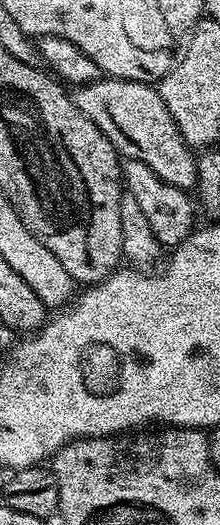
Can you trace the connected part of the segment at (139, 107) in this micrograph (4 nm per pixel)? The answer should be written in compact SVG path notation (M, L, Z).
M102 78L94 84L80 85L72 93L72 98L74 106L91 122L95 122L95 126L99 126L101 133L109 139L111 146L115 146L117 153L125 160L147 162L147 166L151 166L151 170L155 170L155 174L159 174L159 178L163 178L171 186L179 186L189 190L196 185L197 156L194 155L189 145L179 134L179 130L163 102L160 91L154 85L131 82L130 80Z

